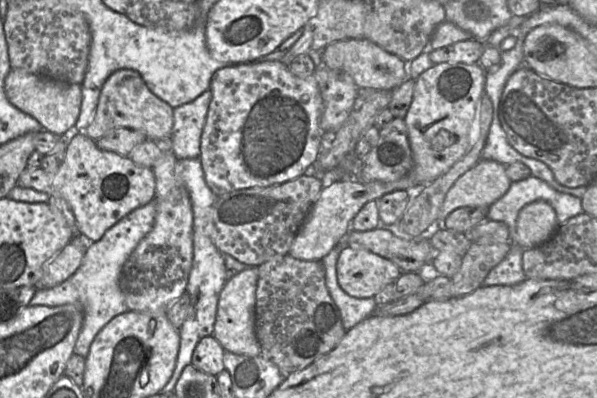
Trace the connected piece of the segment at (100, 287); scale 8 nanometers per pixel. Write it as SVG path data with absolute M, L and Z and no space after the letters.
M154 199L134 209L118 223L109 228L96 242L89 242L78 270L61 284L37 289L29 305L50 307L75 304L82 308L84 320L74 347L74 354L87 357L96 335L115 316L128 311L125 296L121 289L122 271L130 255L140 241L151 231L156 216Z

